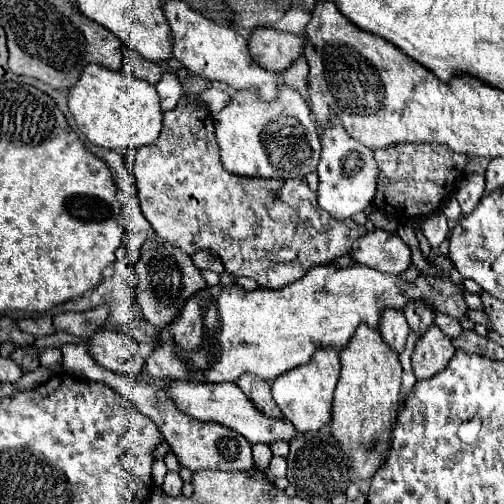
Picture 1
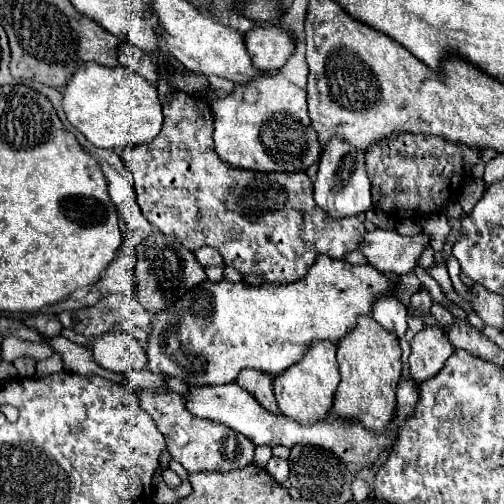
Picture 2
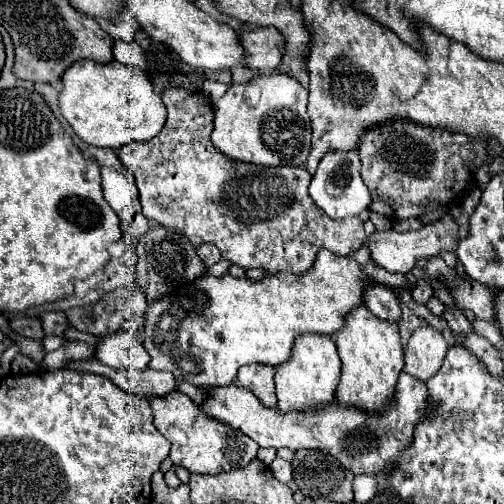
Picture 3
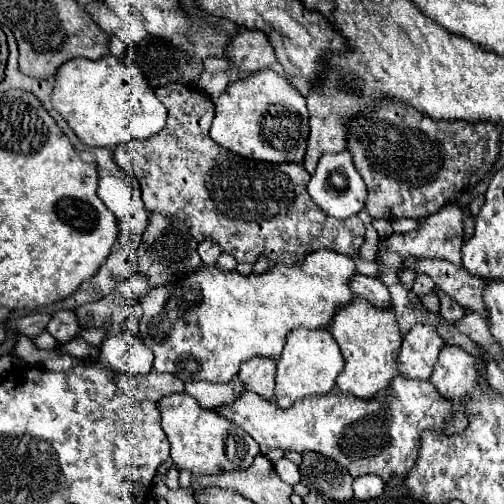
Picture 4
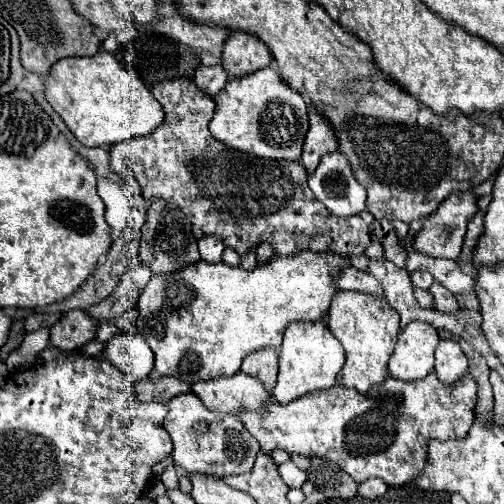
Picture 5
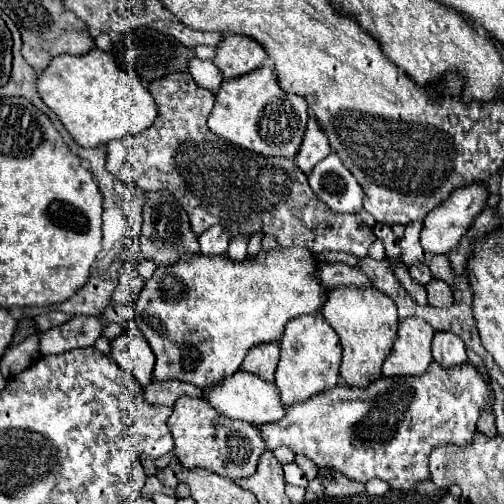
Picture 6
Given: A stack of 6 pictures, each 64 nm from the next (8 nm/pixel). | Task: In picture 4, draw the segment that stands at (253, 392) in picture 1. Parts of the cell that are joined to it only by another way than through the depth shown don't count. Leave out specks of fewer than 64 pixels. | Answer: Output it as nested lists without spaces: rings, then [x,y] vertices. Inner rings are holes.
[[[248,360],[240,366],[240,382],[266,400],[274,400],[274,360]]]

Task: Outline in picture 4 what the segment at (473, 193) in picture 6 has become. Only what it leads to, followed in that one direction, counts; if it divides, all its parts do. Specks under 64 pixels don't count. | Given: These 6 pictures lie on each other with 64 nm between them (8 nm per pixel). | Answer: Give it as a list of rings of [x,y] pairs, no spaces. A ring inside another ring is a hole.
[[[448,204],[444,206],[440,212],[428,216],[422,224],[420,230],[408,232],[408,234],[390,234],[386,238],[380,238],[378,244],[378,260],[394,270],[404,270],[404,262],[406,258],[446,258],[450,262],[454,262],[456,266],[462,266],[458,248],[462,246],[462,208],[458,208],[456,204]]]

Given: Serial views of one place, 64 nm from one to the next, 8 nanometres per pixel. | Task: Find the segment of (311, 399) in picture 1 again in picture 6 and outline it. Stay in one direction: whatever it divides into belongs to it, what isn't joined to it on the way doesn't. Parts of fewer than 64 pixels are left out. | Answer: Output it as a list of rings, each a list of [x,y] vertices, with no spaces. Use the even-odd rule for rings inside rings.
[[[318,312],[318,316],[298,316],[286,324],[280,340],[280,362],[276,370],[276,388],[286,406],[302,402],[316,392],[330,390],[338,384],[338,370],[342,362],[342,346],[336,332]]]

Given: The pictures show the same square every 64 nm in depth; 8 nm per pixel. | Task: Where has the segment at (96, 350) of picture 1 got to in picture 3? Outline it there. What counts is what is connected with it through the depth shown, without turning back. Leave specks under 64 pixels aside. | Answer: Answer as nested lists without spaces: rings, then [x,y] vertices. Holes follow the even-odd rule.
[[[108,334],[100,338],[100,342],[96,344],[94,358],[114,370],[144,370],[150,362],[148,352],[134,334]]]

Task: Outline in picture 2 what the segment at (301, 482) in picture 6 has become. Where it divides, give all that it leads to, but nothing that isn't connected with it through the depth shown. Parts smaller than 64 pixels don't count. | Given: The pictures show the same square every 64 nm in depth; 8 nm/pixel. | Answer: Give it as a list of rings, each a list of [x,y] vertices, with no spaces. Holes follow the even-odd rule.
[[[272,458],[266,466],[266,472],[276,480],[276,482],[284,482],[288,478],[288,462],[282,458]]]

